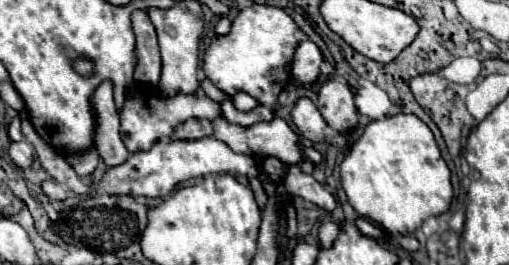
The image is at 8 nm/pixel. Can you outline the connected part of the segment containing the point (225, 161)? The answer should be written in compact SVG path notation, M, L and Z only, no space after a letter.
M204 137L204 139L168 139L156 141L146 153L132 153L126 163L110 167L102 177L102 187L106 193L114 195L142 195L142 197L164 197L168 195L180 181L188 181L194 177L204 177L210 173L242 173L248 177L256 177L260 173L256 161L248 155L234 153L226 143Z

